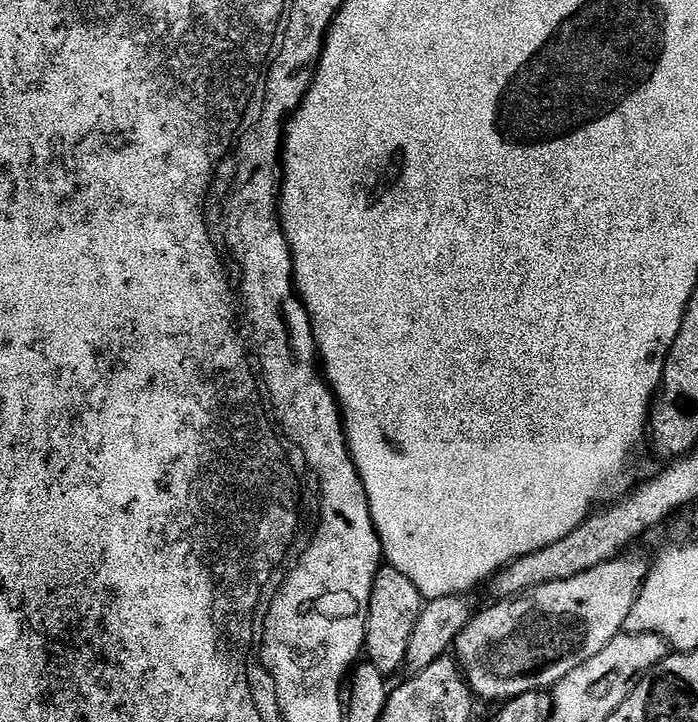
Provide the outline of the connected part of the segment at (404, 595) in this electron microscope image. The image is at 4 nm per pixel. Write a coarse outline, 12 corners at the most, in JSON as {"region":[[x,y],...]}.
{"region":[[390,566],[370,590],[364,652],[386,678],[404,668],[425,603]]}

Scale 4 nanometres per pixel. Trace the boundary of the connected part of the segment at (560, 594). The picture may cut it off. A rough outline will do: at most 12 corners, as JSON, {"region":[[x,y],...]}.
{"region":[[607,560],[479,609],[473,697],[551,689],[625,631],[649,565]]}

